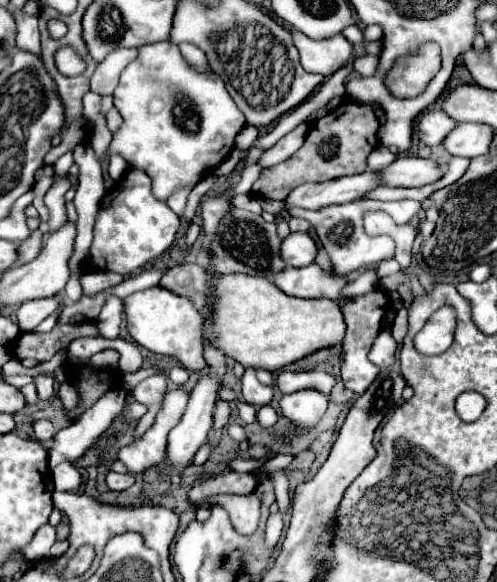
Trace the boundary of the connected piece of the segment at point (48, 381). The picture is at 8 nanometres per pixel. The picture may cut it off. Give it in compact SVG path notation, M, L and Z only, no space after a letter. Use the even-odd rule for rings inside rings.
M37 374L35 378L35 386L37 386L37 394L41 400L47 400L55 394L55 380L53 376L43 376L43 374Z

